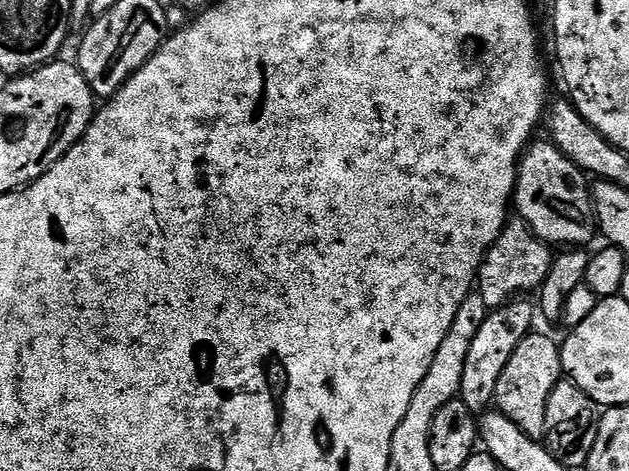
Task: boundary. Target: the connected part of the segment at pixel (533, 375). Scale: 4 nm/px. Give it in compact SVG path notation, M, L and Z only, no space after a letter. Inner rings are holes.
M531 333L516 345L516 353L512 353L504 373L500 373L500 382L496 384L494 407L508 421L516 421L528 437L542 441L546 437L544 417L548 413L548 397L552 389L563 378L562 352L559 344L553 343L546 335Z

